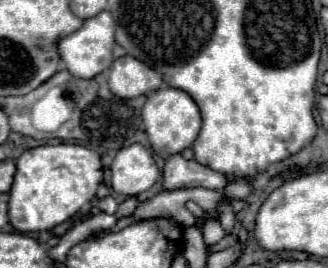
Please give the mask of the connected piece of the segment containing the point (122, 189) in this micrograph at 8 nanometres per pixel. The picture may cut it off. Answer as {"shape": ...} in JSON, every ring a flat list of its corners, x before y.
{"shape":[[140,143,120,149,110,169,112,189,124,195,138,195,142,191,148,191,160,179,152,151,148,151]]}

